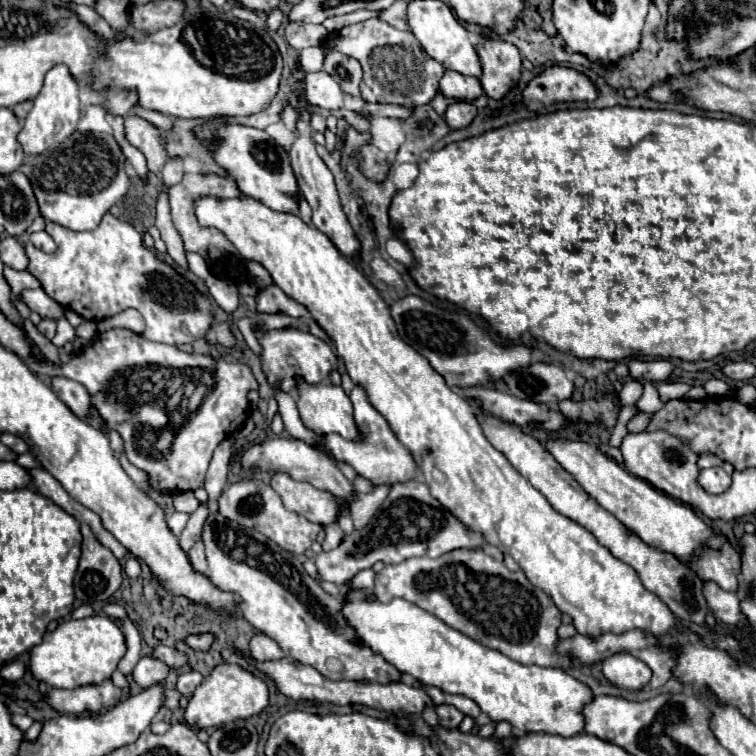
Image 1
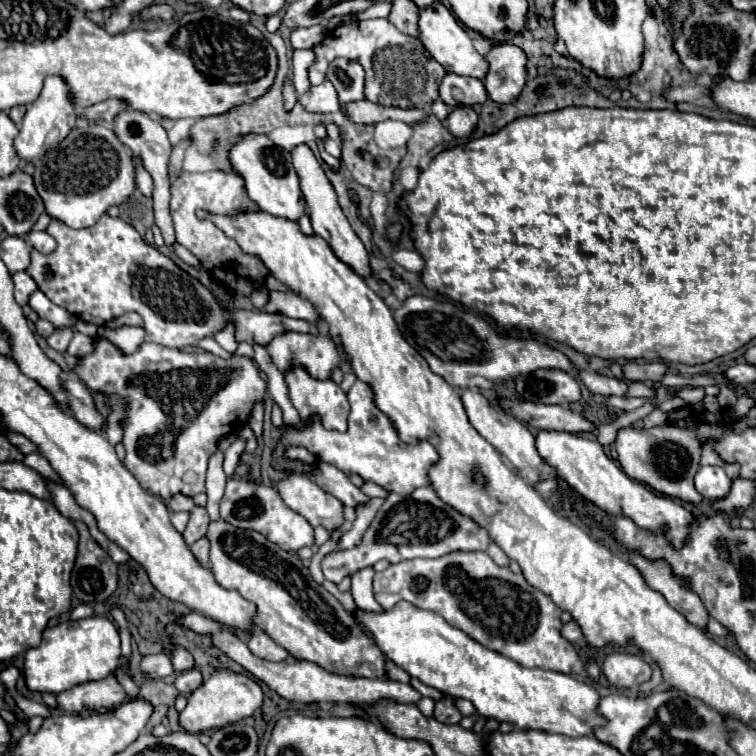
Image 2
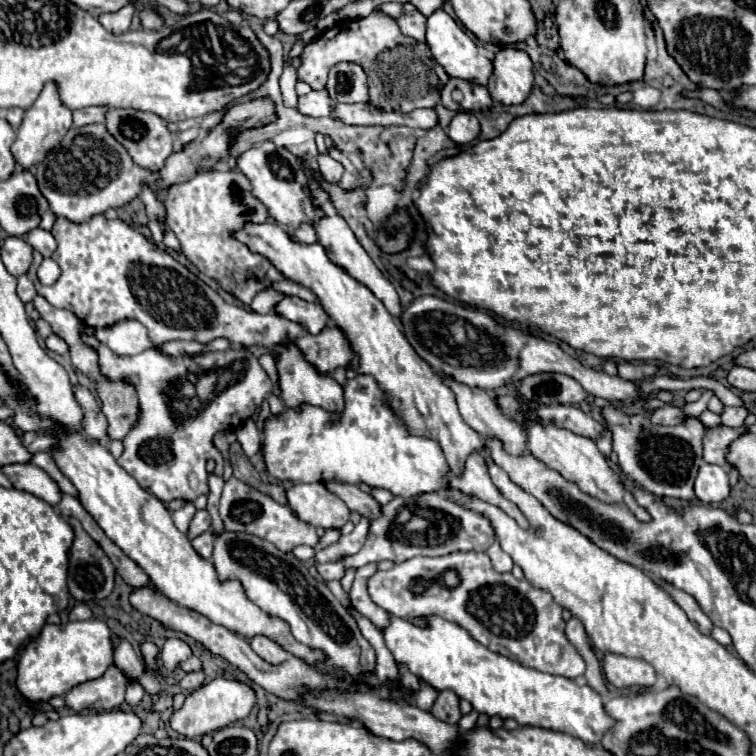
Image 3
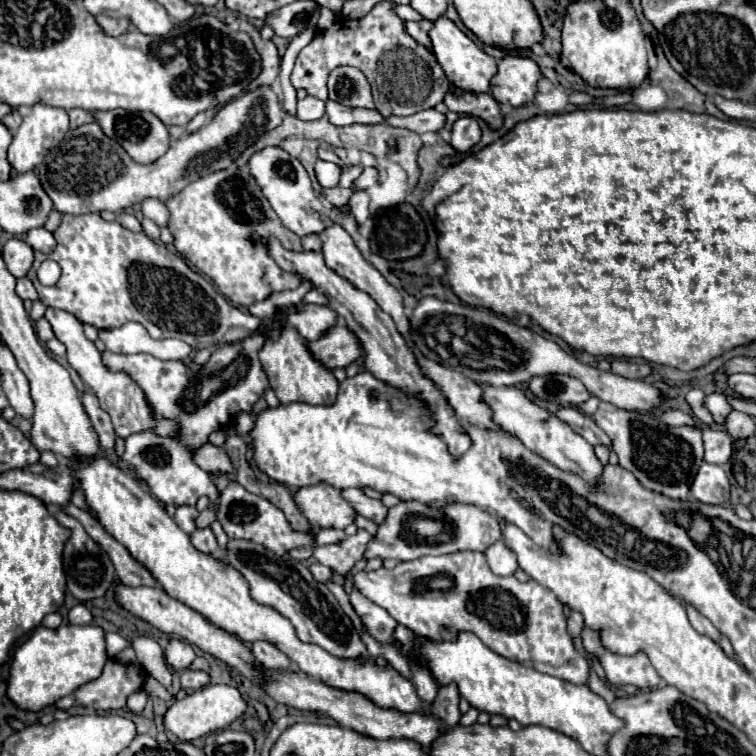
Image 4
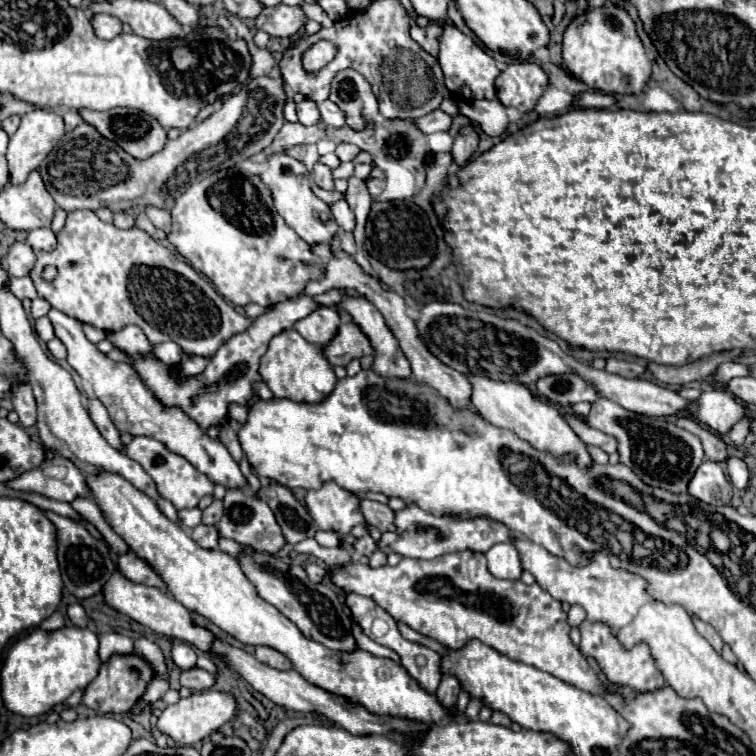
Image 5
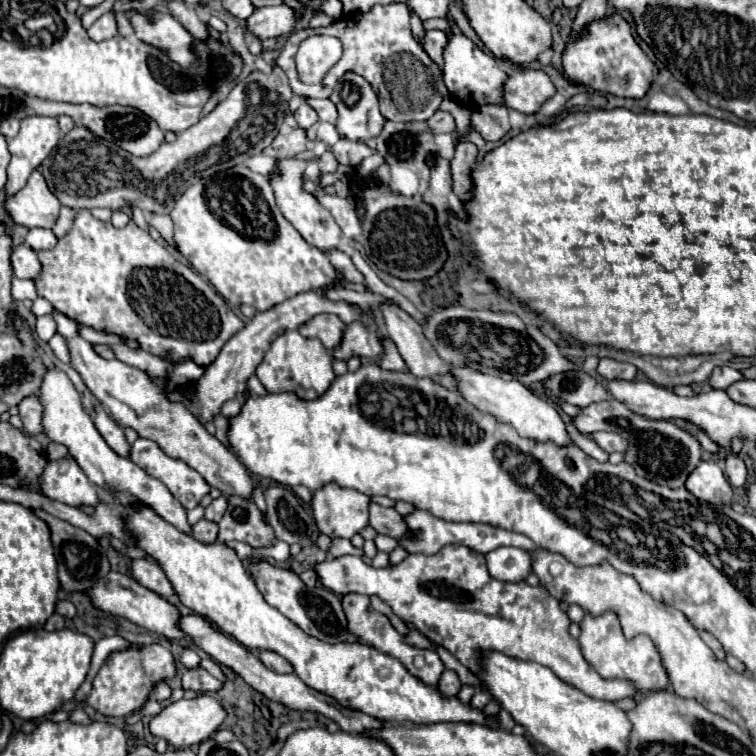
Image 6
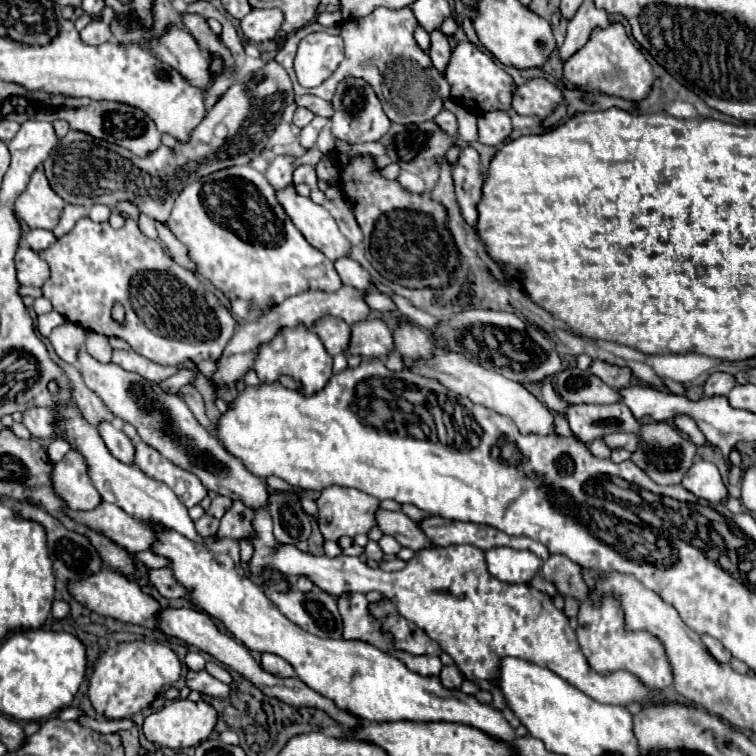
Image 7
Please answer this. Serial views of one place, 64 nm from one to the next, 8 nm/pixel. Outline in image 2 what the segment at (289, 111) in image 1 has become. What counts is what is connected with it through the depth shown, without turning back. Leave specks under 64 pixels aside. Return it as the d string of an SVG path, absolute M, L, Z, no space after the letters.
M286 76L284 80L284 90L282 90L282 96L284 98L284 108L292 108L296 104L296 90L294 90L294 84L292 80Z

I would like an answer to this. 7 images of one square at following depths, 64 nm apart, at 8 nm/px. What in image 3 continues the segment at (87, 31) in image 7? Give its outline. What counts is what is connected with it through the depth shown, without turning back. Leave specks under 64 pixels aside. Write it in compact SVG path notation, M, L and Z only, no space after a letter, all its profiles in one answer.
M124 6L122 10L118 10L114 14L102 14L98 20L100 20L100 24L108 32L112 32L112 34L124 34L130 28L134 12L136 12L134 6Z

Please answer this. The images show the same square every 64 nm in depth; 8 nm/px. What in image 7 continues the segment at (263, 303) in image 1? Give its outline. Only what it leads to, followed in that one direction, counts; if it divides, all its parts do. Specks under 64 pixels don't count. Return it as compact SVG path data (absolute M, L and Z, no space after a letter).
M324 316L314 324L312 330L318 334L330 356L346 354L350 344L350 326L344 320L334 316Z

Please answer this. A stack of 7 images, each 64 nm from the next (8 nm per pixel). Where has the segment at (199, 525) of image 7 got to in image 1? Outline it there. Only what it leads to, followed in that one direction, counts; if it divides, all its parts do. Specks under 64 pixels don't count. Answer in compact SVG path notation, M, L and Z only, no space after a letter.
M196 542L196 544L188 550L188 556L190 556L192 566L194 566L198 572L206 572L206 570L208 570L206 554L204 554L204 544L202 544L202 542Z

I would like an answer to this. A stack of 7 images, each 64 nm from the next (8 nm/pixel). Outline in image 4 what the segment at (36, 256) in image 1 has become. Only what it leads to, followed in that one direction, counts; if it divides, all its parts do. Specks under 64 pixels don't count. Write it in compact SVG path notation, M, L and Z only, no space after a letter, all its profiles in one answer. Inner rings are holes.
M64 214L60 228L54 232L58 242L56 250L50 254L36 252L36 260L28 272L28 278L34 282L40 300L46 306L66 310L74 314L80 322L92 324L96 328L118 328L124 322L140 322L154 340L178 338L192 346L194 350L222 346L230 342L238 342L250 334L254 334L262 324L270 320L256 318L248 312L238 310L230 304L202 274L194 272L180 256L170 252L166 246L156 244L144 232L130 232L122 228L118 222L106 222L100 214L84 214L84 216L68 216ZM44 260L54 260L62 268L62 276L54 286L42 286L36 278L36 270Z

